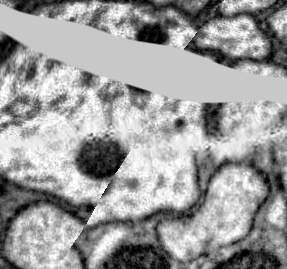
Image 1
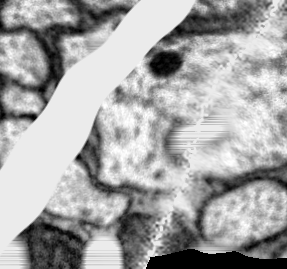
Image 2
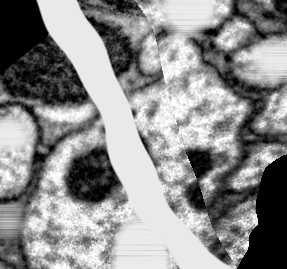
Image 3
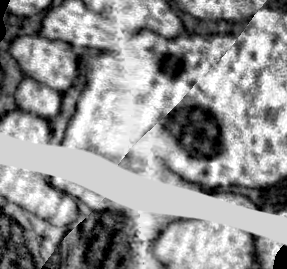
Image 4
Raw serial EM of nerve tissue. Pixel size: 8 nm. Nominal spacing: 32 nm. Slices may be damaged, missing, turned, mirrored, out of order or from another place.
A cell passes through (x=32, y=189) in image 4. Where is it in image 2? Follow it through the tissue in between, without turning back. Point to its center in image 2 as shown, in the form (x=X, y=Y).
(x=65, y=191)

